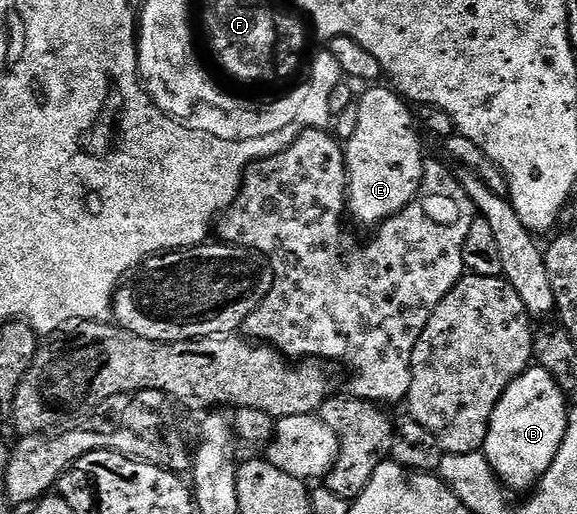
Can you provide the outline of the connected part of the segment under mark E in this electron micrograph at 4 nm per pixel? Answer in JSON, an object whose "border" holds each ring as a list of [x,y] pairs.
{"border":[[[370,86],[366,90],[369,92],[360,96],[359,125],[344,144],[345,169],[349,173],[347,211],[369,229],[399,214],[417,196],[427,158],[426,152],[421,152],[422,136],[410,104],[392,86],[381,86]]]}

